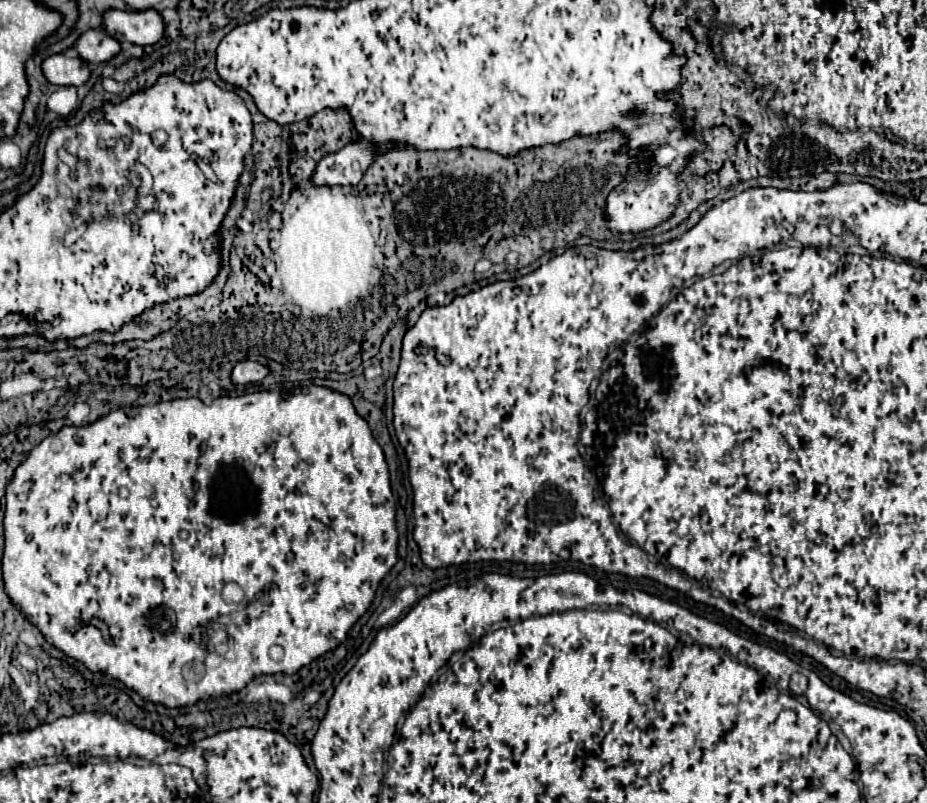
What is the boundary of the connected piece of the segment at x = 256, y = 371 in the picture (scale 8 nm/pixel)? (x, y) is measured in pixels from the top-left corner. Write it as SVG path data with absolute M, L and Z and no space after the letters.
M238 362L232 370L232 384L252 384L260 382L268 370L258 362Z

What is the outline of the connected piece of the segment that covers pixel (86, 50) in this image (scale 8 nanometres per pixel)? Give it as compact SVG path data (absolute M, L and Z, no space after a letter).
M92 28L80 34L80 38L74 44L74 50L86 62L106 62L120 52L120 42L110 38L104 30Z

